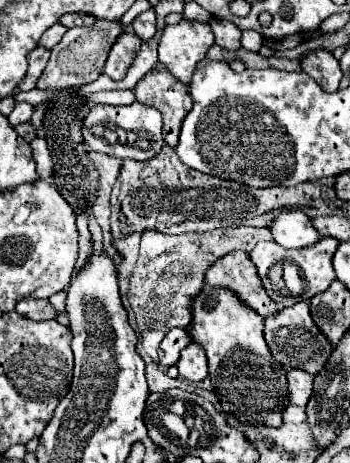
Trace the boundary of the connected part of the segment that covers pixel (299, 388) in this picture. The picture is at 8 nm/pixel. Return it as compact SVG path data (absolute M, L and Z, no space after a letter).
M289 369L287 371L289 381L289 399L293 405L305 407L311 393L313 393L313 375L301 371L301 369Z

